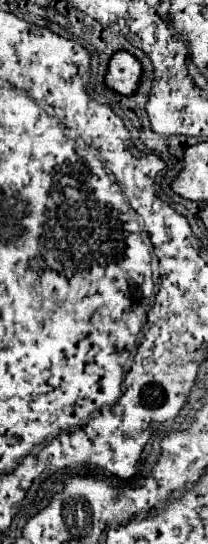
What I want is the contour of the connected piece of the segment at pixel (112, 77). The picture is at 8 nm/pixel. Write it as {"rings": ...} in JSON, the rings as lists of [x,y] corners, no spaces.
{"rings":[[[115,52],[109,60],[109,68],[105,74],[105,86],[117,94],[131,96],[141,78],[141,64],[129,52]]]}

